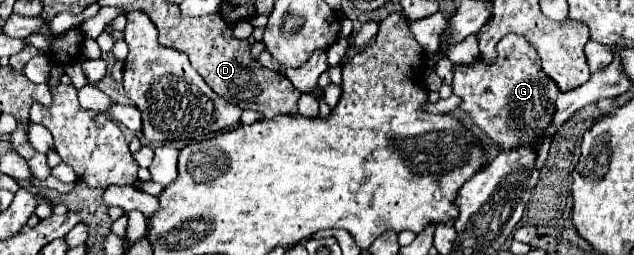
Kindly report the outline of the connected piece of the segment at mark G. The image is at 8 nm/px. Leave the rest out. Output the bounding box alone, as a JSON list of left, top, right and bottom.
[451,38,561,170]

